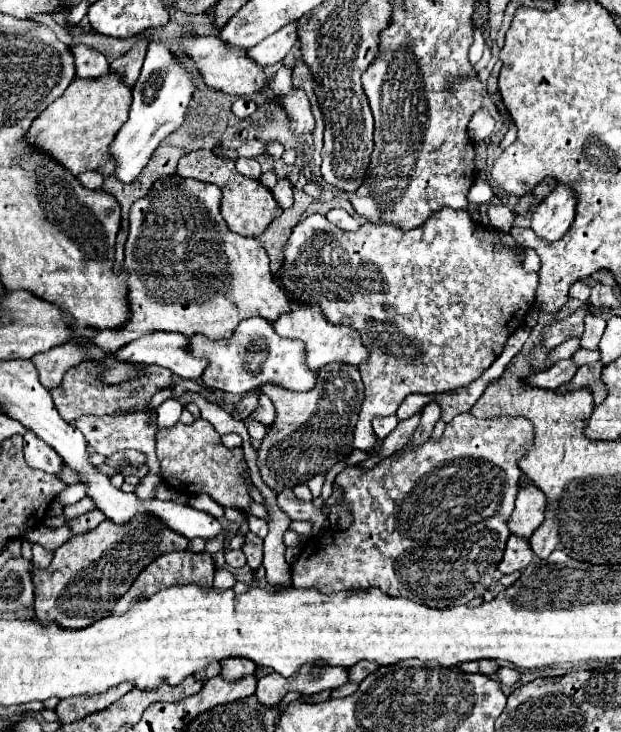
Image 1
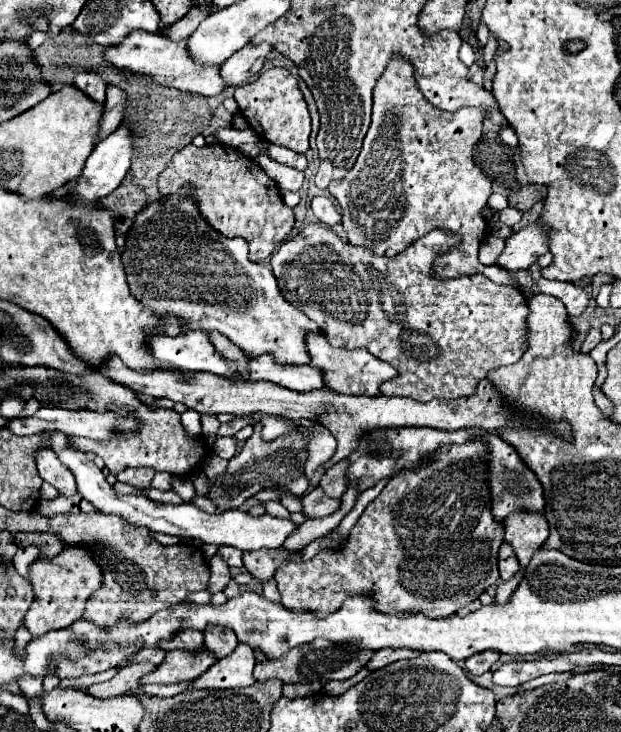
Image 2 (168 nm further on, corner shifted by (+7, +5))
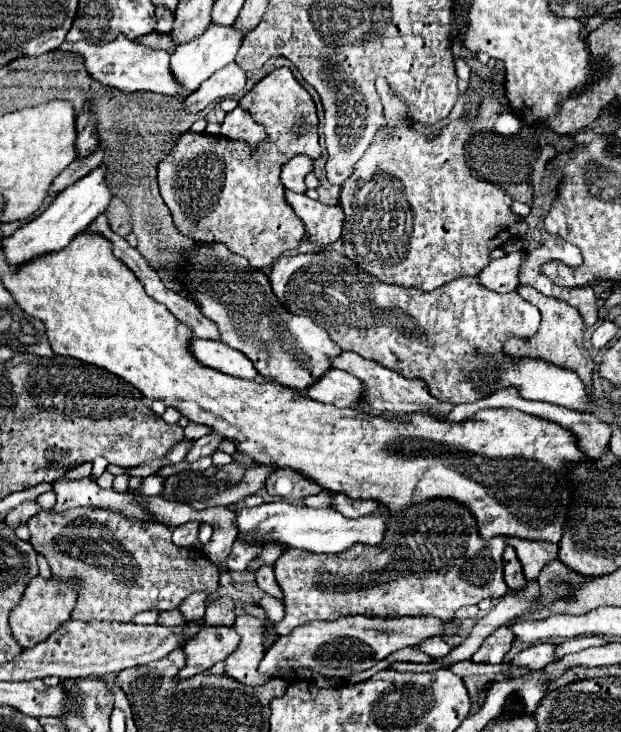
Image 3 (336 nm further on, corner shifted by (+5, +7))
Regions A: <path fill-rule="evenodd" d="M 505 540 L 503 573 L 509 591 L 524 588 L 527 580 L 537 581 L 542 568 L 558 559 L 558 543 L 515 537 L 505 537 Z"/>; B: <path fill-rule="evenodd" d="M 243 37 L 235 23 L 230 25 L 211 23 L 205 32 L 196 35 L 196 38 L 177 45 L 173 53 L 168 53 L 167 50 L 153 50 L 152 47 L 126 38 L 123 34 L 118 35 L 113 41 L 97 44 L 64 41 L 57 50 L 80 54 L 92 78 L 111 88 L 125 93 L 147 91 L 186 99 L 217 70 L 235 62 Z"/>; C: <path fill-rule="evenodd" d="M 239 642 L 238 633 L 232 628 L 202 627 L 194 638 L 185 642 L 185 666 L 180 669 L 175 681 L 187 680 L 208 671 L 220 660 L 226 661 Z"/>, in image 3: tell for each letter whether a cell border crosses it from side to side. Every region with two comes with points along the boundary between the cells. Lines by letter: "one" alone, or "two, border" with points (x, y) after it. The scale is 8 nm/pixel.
A: two, border (507, 545), (515, 551), (522, 567), (523, 575), (527, 579)
B: two, border (171, 53), (169, 57), (171, 72), (183, 88), (176, 96)
C: one

